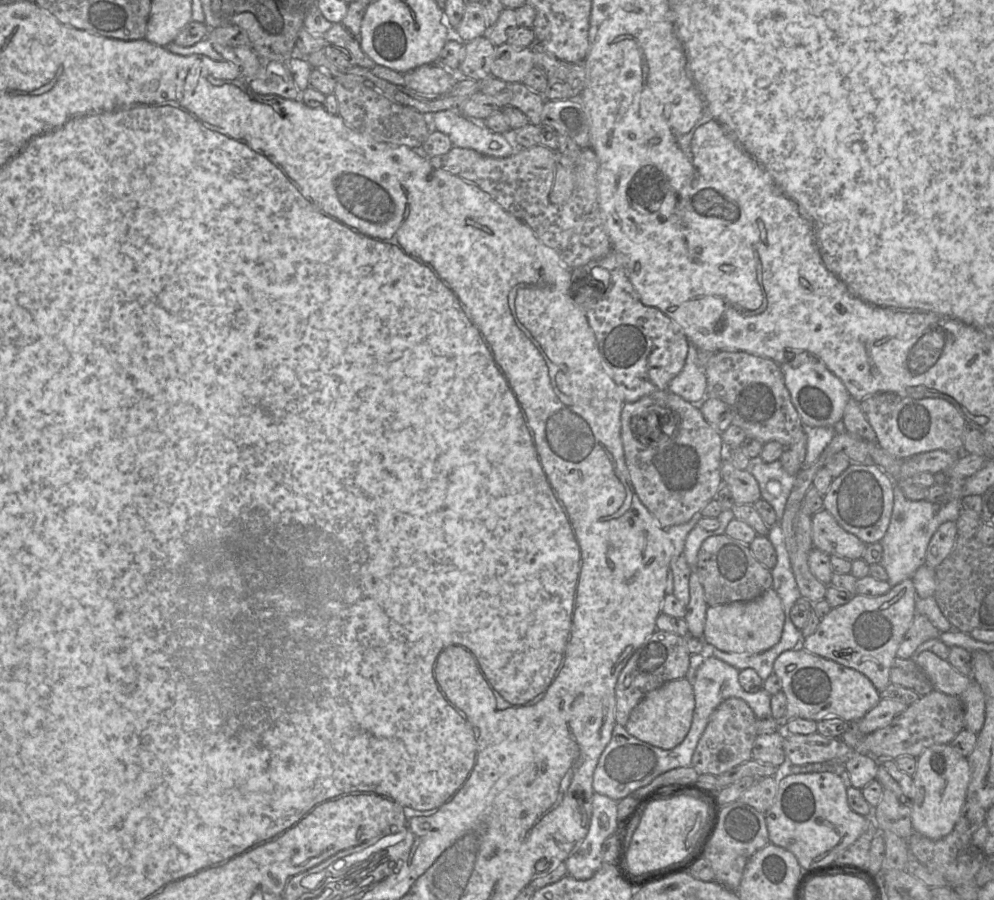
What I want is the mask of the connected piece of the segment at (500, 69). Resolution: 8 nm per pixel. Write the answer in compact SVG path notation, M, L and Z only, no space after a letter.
M505 43L495 47L490 73L506 82L522 82L534 67L533 48L514 48Z

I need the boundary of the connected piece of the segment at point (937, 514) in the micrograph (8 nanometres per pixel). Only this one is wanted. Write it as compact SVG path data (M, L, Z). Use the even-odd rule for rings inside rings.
M895 483L894 505L889 527L881 539L883 548L880 565L888 574L891 587L906 579L912 579L916 570L925 564L929 542L941 524L957 521L962 512L962 499L953 499L945 504L924 500L910 500L905 497L901 485Z

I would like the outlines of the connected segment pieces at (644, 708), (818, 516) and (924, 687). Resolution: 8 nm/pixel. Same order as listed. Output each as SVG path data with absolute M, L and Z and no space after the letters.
M687 678L668 681L649 691L631 711L625 724L627 732L635 738L662 749L672 749L686 737L695 708L694 692Z
M824 508L812 515L814 548L850 561L862 558L867 546L861 539L845 531Z
M896 657L890 669L890 682L914 690L920 696L933 691L933 685L912 659Z

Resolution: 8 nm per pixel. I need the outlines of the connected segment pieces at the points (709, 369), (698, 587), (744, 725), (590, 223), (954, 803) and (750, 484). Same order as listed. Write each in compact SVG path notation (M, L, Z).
M717 351L704 367L706 396L725 402L732 413L732 423L740 427L746 437L765 444L770 441L781 443L785 449L797 442L806 433L794 408L790 393L785 386L780 365L772 359L742 351Z
M696 569L691 570L689 577L689 602L683 617L688 626L688 635L703 638L708 604Z
M742 699L724 700L712 713L692 756L691 764L700 774L720 775L752 759L752 748L757 737L756 716Z
M536 145L531 148L519 148L506 158L494 158L480 154L472 149L452 147L447 153L428 157L436 168L440 168L486 192L505 211L528 225L537 238L556 252L562 263L569 269L585 265L592 260L605 257L612 251L612 244L607 232L598 194L599 160L592 148L582 148L575 162L575 188L571 197L563 204L554 204L549 195L554 184L555 151Z
M935 744L922 751L913 774L914 798L909 804L914 832L939 840L950 834L967 800L971 780L968 757L961 755L950 744Z
M724 459L721 475L722 483L726 484L732 493L734 504L754 504L761 498L759 484L749 470L740 470L728 459Z

